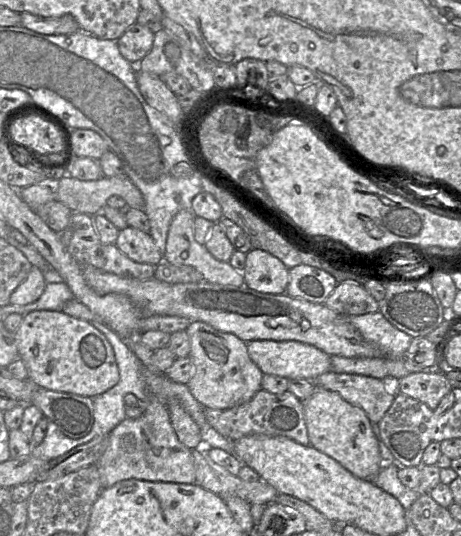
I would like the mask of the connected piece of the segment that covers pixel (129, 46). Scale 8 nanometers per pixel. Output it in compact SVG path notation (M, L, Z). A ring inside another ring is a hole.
M138 23L130 26L117 40L121 55L137 65L151 50L154 30Z

